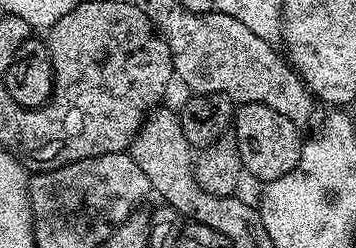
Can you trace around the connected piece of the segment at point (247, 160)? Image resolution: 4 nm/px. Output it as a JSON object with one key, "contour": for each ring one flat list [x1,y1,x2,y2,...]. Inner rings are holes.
{"contour":[[244,103,234,112,233,134,237,149,241,149,243,170,248,176,260,179,260,184,272,183,277,177,285,177,297,165,305,142,301,129,289,117,281,117,266,105]]}

